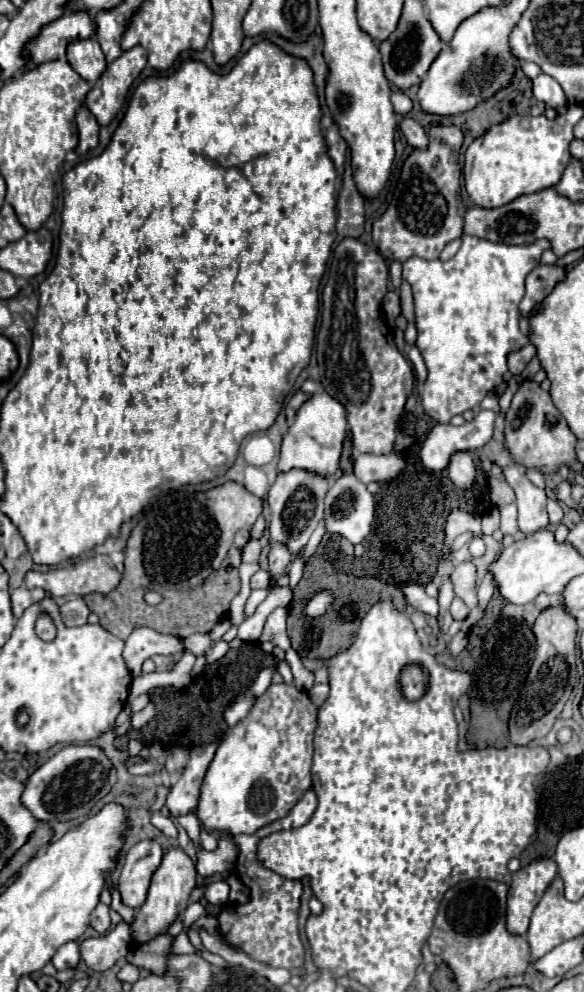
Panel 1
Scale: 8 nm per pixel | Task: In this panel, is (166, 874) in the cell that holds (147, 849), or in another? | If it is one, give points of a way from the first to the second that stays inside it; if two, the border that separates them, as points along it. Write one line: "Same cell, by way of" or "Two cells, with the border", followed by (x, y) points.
Two cells, with the border (135, 911), (146, 901), (152, 876), (160, 867), (165, 852)

